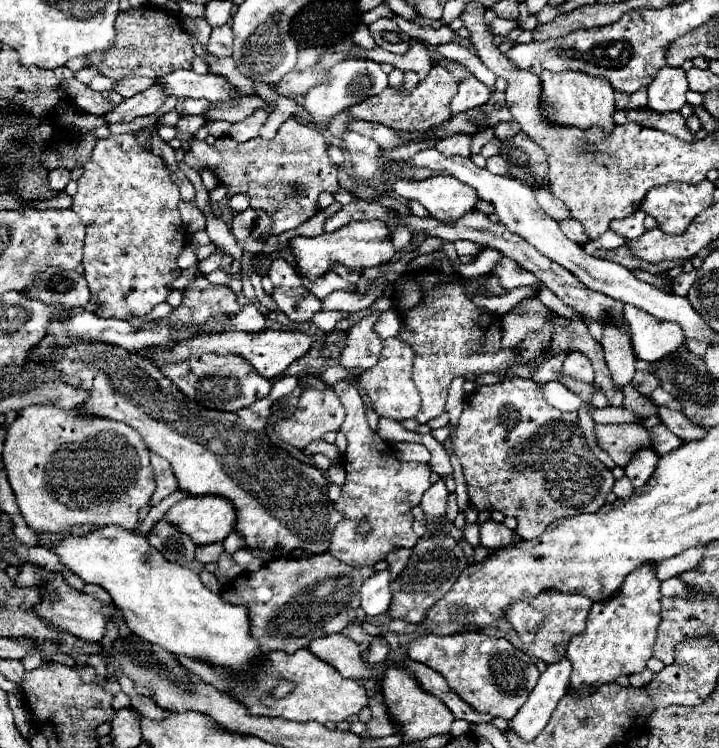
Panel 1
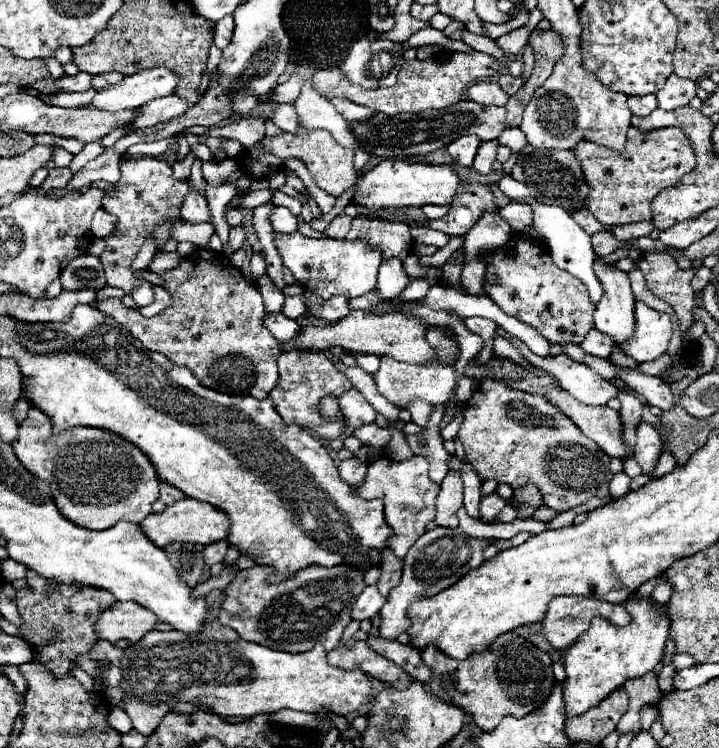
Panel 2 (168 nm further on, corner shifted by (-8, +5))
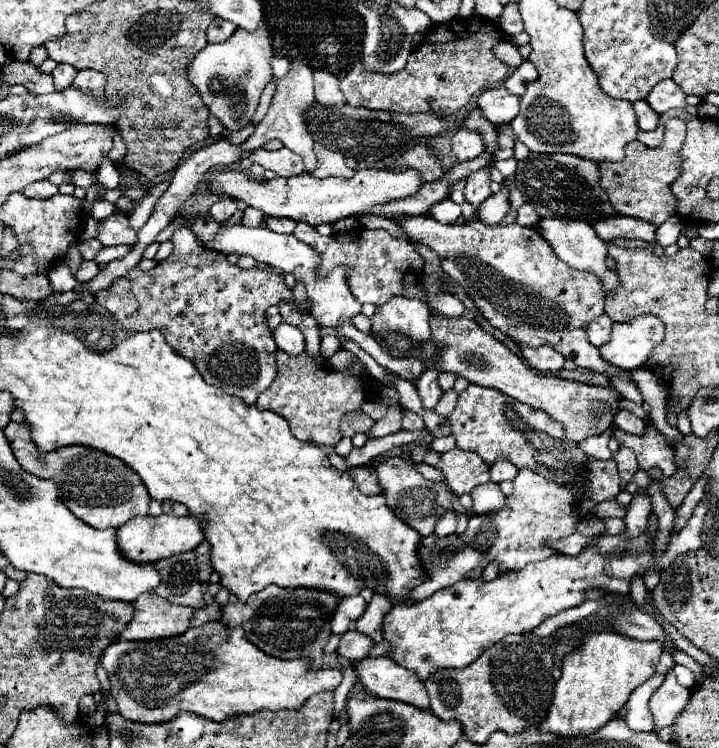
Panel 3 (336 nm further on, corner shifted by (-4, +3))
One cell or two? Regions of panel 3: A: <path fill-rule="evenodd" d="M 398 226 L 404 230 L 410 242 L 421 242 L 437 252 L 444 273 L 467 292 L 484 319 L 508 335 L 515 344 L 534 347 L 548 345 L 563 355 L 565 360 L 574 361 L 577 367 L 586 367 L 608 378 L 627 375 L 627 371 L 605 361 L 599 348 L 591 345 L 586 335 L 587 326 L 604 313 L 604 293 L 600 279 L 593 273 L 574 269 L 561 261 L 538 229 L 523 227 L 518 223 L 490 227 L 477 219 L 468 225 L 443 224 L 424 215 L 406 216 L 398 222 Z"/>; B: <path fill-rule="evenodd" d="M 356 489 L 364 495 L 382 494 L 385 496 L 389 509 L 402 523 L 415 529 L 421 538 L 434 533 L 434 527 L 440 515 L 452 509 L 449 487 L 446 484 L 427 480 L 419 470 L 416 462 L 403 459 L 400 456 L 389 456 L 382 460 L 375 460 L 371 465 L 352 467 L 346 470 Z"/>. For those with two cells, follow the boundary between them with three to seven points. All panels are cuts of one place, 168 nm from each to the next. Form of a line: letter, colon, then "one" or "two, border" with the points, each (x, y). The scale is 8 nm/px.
A: one
B: two, border (371, 465), (376, 479), (381, 493)

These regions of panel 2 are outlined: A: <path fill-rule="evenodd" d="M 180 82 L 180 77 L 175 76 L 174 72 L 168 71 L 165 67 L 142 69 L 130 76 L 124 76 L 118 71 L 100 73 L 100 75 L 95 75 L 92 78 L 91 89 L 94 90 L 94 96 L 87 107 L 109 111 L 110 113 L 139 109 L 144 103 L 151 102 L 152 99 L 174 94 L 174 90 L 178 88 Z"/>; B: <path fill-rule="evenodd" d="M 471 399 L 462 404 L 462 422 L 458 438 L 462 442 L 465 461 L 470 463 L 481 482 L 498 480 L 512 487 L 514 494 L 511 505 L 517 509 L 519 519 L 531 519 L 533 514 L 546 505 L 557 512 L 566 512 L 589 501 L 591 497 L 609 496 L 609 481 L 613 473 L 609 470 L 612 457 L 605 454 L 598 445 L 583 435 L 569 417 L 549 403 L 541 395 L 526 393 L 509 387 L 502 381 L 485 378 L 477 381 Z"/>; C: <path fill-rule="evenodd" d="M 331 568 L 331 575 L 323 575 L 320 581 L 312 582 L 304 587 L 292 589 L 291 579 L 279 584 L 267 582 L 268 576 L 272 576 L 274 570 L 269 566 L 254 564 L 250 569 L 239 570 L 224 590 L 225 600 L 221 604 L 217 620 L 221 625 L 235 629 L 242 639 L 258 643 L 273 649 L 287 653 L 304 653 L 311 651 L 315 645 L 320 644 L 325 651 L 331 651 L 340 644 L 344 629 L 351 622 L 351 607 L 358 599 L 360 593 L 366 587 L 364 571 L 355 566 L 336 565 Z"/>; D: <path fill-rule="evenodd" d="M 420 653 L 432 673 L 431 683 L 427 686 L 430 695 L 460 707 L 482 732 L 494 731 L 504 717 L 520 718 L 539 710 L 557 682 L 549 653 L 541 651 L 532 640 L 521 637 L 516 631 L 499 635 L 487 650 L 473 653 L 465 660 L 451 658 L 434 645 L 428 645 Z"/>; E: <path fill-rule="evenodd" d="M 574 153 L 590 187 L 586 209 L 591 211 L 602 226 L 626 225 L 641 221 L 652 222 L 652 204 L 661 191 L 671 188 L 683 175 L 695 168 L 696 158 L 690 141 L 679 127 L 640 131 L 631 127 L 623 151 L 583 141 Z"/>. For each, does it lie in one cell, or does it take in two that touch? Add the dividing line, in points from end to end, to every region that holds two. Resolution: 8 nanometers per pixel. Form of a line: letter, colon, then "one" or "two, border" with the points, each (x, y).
A: two, border (124, 76), (113, 84), (107, 84), (102, 88), (94, 90)
B: two, border (514, 490), (526, 480), (530, 480), (538, 488), (544, 504)
C: one
D: one
E: one

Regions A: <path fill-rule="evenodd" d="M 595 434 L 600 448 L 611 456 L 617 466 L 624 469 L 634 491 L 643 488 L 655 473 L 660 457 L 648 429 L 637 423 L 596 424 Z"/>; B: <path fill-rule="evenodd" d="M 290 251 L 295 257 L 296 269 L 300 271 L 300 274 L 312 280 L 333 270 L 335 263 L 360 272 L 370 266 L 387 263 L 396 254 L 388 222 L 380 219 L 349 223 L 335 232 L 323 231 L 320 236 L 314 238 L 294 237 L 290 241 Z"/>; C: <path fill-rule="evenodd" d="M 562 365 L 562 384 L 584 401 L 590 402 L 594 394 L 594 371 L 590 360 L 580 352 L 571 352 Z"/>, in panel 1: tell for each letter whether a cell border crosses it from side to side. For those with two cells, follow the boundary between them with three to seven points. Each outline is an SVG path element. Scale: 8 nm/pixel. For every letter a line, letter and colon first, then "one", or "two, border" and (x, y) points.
A: two, border (654, 449), (643, 447), (624, 468)
B: one
C: two, border (563, 375), (584, 383), (593, 383)

